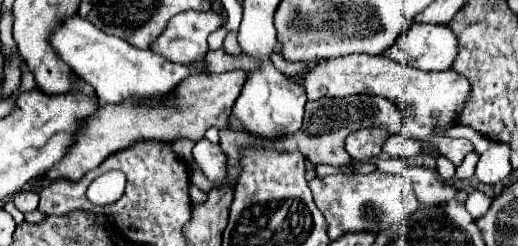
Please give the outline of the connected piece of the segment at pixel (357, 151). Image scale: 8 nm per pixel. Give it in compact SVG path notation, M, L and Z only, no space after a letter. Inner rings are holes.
M367 127L351 133L345 141L347 153L355 161L371 161L381 155L381 145L389 133L381 127Z

